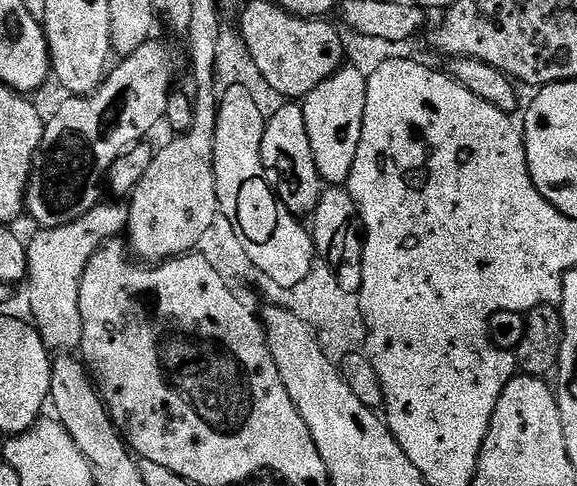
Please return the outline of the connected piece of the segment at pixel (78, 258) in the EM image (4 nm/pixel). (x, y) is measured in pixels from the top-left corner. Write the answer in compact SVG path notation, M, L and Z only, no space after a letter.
M118 200L112 203L102 202L82 218L64 227L39 229L34 238L29 239L30 306L35 327L51 351L72 352L80 347L84 325L80 290L89 260L104 244L122 236L128 229L129 205Z

